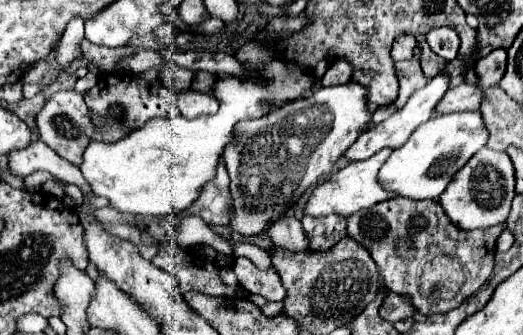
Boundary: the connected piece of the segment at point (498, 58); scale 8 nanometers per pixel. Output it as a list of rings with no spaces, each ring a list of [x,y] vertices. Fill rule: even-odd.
[[[493,50],[491,56],[479,58],[477,66],[475,66],[475,72],[479,76],[479,84],[483,84],[483,86],[499,84],[501,76],[505,74],[505,64],[507,64],[505,50]]]

